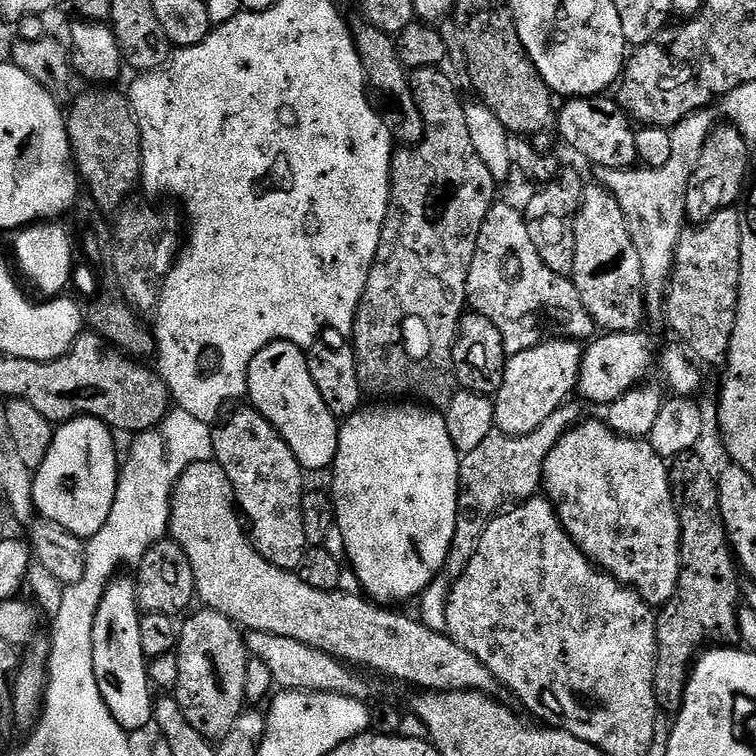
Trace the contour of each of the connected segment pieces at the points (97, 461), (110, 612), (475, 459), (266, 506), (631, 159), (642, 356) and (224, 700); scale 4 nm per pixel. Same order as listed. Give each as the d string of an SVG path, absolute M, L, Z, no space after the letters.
M92 416L63 421L53 431L42 466L35 469L32 494L36 512L43 519L54 520L58 526L68 529L73 538L98 534L106 526L106 518L110 518L118 475L115 438L113 429Z
M117 575L112 580L98 602L98 614L94 614L94 678L98 678L98 690L110 714L114 714L114 722L127 733L154 720L154 689L148 679L149 661L142 650L141 615L136 602L136 581L131 575Z
M564 403L557 412L550 414L550 418L546 418L546 422L542 422L542 426L538 426L538 430L530 430L530 434L508 436L494 430L475 450L463 453L460 462L460 509L446 565L449 577L461 576L466 570L484 532L485 522L505 511L513 502L531 500L541 491L544 459L571 428L581 423L580 408L572 403Z
M245 406L226 416L212 428L212 454L216 463L222 466L222 470L226 470L226 478L230 478L230 486L236 495L239 511L246 521L252 547L258 550L258 554L262 554L262 558L266 558L266 562L274 566L289 570L299 569L304 552L310 546L306 530L302 530L302 498L306 491L305 469L300 467L298 458L294 458L290 446L286 446L278 430L274 430L272 423L255 408Z
M611 95L578 96L563 101L564 109L558 112L560 136L576 152L581 152L596 168L631 168L637 163L636 134L629 113Z
M644 330L597 335L582 352L579 395L582 394L586 399L601 406L613 404L632 388L643 385L651 368L652 340Z
M201 607L178 628L178 643L174 649L178 658L178 682L174 698L186 714L186 722L208 740L219 742L234 726L246 701L246 662L250 658L246 636L226 614Z

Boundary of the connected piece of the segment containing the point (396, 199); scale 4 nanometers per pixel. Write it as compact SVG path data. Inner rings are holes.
M417 68L411 73L410 79L416 105L424 119L424 137L420 139L419 144L400 146L392 153L392 197L388 200L388 213L386 214L386 222L382 226L380 245L376 251L370 274L366 278L364 293L356 311L356 321L352 327L350 344L356 350L360 387L367 395L369 392L372 398L399 398L404 402L415 402L437 410L447 410L458 390L452 350L456 347L460 322L466 312L470 262L474 258L474 250L478 242L478 234L482 230L482 222L486 222L486 214L491 210L492 205L497 203L496 188L498 188L498 182L492 177L490 170L486 170L486 162L482 162L482 158L478 158L478 150L474 150L474 142L470 142L470 133L466 126L466 114L464 113L465 101L460 100L459 94L456 93L455 82L440 68Z

